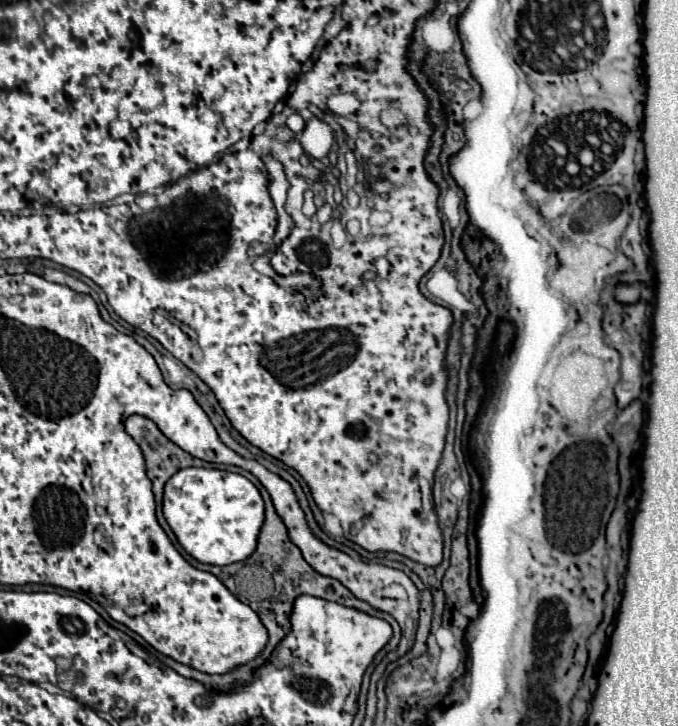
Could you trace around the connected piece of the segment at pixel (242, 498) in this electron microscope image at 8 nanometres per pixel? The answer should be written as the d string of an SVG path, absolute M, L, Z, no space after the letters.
M181 468L163 488L163 516L187 554L203 564L227 566L249 558L263 526L263 498L241 474L217 468Z

